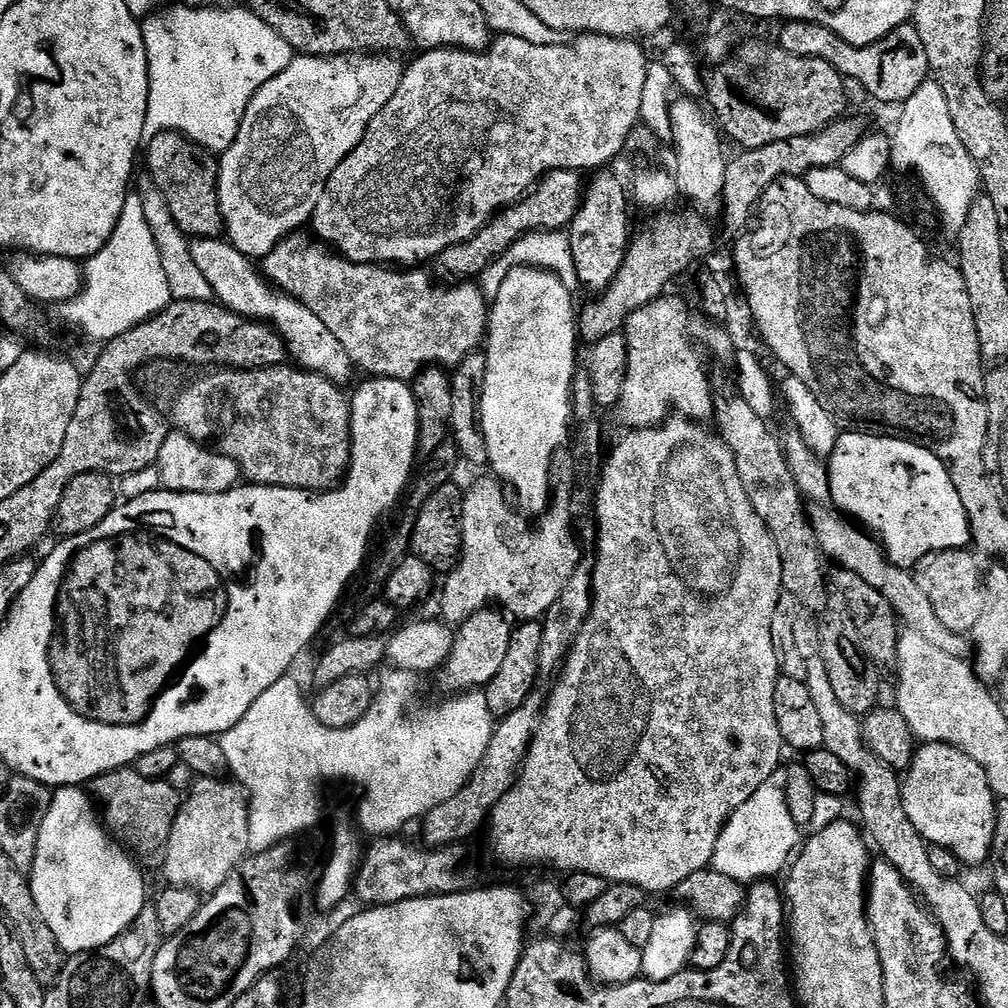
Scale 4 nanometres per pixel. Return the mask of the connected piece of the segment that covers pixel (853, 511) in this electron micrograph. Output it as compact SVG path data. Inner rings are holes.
M841 431L826 463L830 478L830 490L827 495L845 512L841 512L845 517L853 521L861 520L856 522L863 525L879 541L888 559L899 568L912 570L931 552L949 552L955 548L964 550L972 544L972 527L962 506L962 498L958 498L958 490L954 490L948 466L930 450L893 436Z

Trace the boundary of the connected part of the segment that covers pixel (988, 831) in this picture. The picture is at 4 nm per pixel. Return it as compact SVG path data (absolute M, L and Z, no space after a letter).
M921 743L902 780L902 802L906 818L914 822L914 830L929 845L946 846L964 866L987 862L996 844L998 797L992 793L982 766L970 754L954 746Z

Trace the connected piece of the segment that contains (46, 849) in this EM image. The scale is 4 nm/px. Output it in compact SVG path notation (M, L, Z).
M60 786L55 789L50 810L42 822L42 830L38 832L38 850L30 881L39 913L46 918L63 953L93 953L114 942L143 912L149 903L148 892L144 889L144 876L135 862L110 835L98 815L93 797L83 787Z

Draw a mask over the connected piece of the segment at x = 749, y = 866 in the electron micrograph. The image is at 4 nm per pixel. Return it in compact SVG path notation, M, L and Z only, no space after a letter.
M786 771L775 772L758 786L750 802L738 806L735 814L724 823L711 867L718 874L741 882L764 882L776 878L780 871L783 873L789 867L794 853L801 847L800 834L801 829L791 818L790 806L787 805Z

